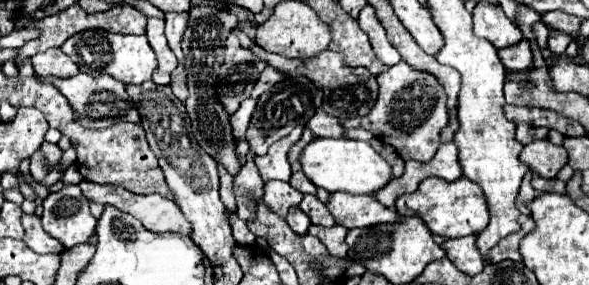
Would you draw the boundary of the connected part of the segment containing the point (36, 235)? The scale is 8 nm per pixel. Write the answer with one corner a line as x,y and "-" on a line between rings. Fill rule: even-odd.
23,215
23,227
25,227
25,245
31,247
35,253
63,253
65,247
55,241
43,227
39,217
35,215

